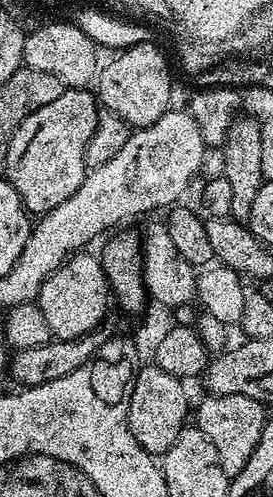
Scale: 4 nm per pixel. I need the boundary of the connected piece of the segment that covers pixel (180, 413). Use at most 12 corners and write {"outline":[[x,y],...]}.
{"outline":[[156,364],[134,381],[128,424],[155,456],[187,425],[183,379]]}

